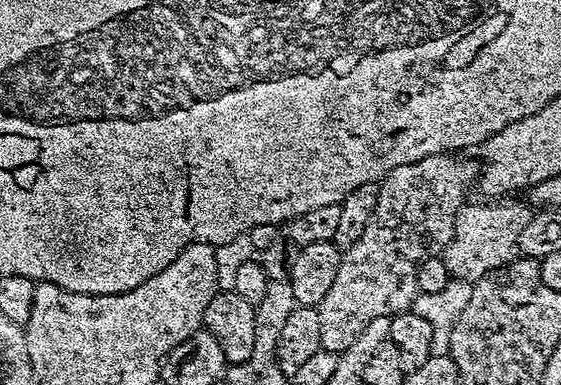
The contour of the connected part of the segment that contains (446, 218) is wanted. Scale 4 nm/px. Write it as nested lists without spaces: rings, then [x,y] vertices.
[[[449,153],[444,155],[428,155],[427,157],[423,157],[423,161],[411,161],[411,165],[399,165],[399,169],[388,172],[385,178],[380,180],[379,201],[377,202],[375,213],[371,213],[371,222],[367,224],[367,229],[363,229],[363,237],[359,237],[359,241],[355,241],[355,245],[351,245],[343,252],[341,264],[339,265],[339,273],[335,273],[335,281],[331,285],[331,290],[327,292],[327,297],[323,297],[320,307],[317,308],[317,312],[319,313],[319,341],[321,342],[321,350],[335,351],[338,353],[345,351],[347,345],[351,345],[375,318],[392,317],[412,308],[419,294],[417,287],[417,270],[421,267],[421,263],[424,262],[426,256],[440,256],[451,241],[453,230],[456,227],[457,214],[461,207],[465,206],[467,203],[465,190],[467,190],[472,183],[474,186],[474,184],[478,182],[481,174],[481,164],[476,158],[471,160],[465,159],[462,163],[457,159],[460,158],[454,157]]]

